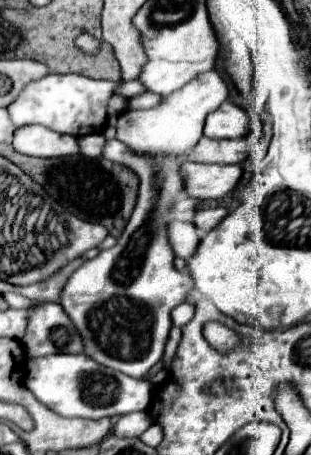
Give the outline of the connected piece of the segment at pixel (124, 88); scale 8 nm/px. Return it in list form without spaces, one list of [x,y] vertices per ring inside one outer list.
[[[133,80],[128,82],[122,81],[118,88],[115,90],[115,93],[119,95],[126,95],[126,101],[128,101],[130,97],[136,97],[136,95],[140,95],[140,93],[150,92],[146,91],[142,83],[140,83],[138,80]]]

